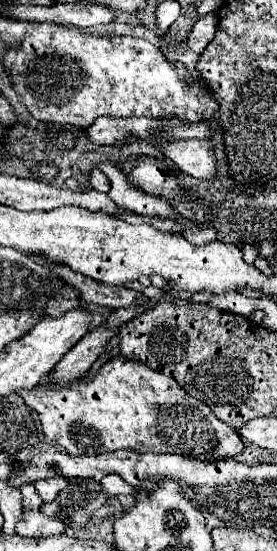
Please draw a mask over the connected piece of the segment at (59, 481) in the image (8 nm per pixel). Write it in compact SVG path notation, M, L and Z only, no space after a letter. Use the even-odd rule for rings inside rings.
M51 478L39 480L35 483L37 494L44 503L52 502L58 494L68 486L63 478Z

